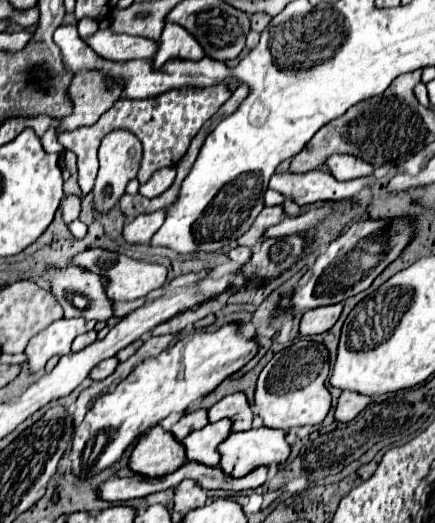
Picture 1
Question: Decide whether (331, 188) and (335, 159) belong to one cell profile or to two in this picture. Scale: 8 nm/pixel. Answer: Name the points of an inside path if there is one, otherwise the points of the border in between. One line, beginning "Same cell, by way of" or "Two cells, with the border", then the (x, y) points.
Two cells, with the border (329, 172), (330, 174), (332, 174), (334, 178), (336, 178), (336, 180), (339, 181), (355, 180), (372, 175)

